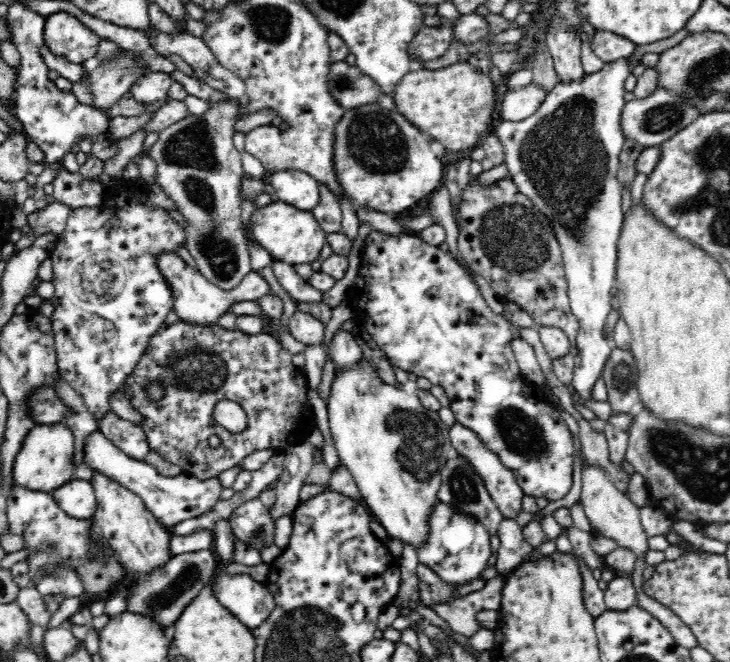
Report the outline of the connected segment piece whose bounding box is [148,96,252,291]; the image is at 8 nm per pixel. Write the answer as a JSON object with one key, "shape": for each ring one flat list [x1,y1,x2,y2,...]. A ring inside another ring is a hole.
{"shape":[[236,97,210,102,210,108,202,116,189,115,184,120,161,128,160,138,148,151,148,156,157,164,155,180,160,188,174,200,177,210,185,220,182,225,186,235,186,248,194,258,200,274,221,290,233,290,252,271,250,252,242,225,241,180,244,174,241,154,233,144,234,124,240,107]]}

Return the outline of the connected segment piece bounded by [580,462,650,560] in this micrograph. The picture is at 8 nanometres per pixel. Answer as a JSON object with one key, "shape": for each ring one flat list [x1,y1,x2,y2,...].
{"shape":[[588,462,581,470,582,479,582,505,586,517,592,527,600,530,604,537,614,539,618,547,624,547,634,552,635,558,645,557,649,549,647,535,640,521,640,508,634,505,618,487,608,479,608,473,604,467]]}

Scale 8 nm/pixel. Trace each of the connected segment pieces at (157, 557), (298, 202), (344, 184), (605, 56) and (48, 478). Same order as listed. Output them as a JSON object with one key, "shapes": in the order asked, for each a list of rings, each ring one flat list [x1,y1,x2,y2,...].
{"shapes":[[[95,470,90,482,97,499,93,526,100,530,105,542,112,547,116,561,124,567,124,571,142,578,166,565,173,558,170,547,172,533,154,517,142,499,131,489,124,488]],[[296,169,272,171,270,185,278,201,292,205,296,210,312,211,320,200,318,181,306,172]],[[377,102,359,106,357,109,345,109,334,131,334,168,337,181,356,206,392,215,410,210,430,192,432,194,445,180,446,166,430,148,429,139,426,132,414,126,402,113,383,108]],[[595,30,593,36,591,43,592,51,604,63,629,57,637,47,634,42,630,42,626,38,612,32]],[[64,423,36,425,27,434,22,449,16,453,11,475,15,485,52,493,75,478,77,458,73,432]]]}

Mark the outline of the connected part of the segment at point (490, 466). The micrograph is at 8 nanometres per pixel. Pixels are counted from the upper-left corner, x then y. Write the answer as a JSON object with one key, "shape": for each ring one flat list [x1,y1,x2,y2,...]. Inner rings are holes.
{"shape":[[456,421,449,428,449,437,451,445,457,450,463,460,469,462,471,467,477,472,477,475,482,479,484,487,487,488,490,497,494,500,500,513,509,520,514,520,518,516,518,512,522,510,522,498,525,496,522,488,517,484,516,477,508,467,502,465,500,457,492,450,486,448,486,445,480,441,478,435,468,429,468,427]]}

